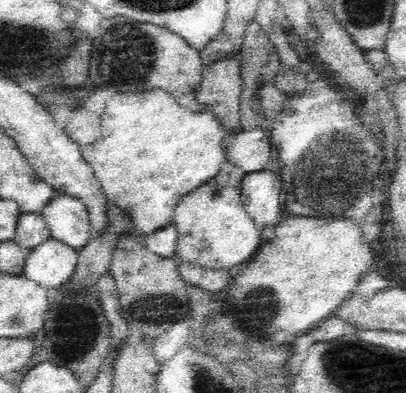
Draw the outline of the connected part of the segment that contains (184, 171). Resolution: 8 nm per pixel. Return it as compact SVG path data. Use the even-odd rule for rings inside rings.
M164 90L118 93L108 101L103 113L100 139L82 146L81 153L92 166L109 203L124 210L142 233L149 234L172 223L174 207L178 205L180 197L213 179L219 171L218 167L226 160L226 154L221 147L224 129L220 121L210 111L192 113L182 109L174 96Z

